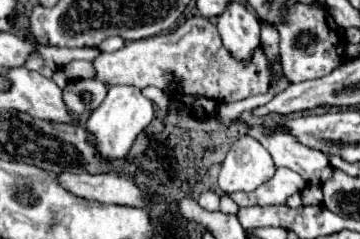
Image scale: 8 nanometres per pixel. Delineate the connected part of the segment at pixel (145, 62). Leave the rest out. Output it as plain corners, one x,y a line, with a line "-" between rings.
191,17
175,31
131,41
113,53
99,53
93,61
95,79
103,85
135,85
159,87
167,91
171,79
183,81
183,93
201,95
219,103
239,101
269,91
269,63
263,49
257,49
249,63
235,61
221,45
217,27
205,17

